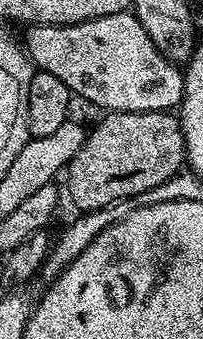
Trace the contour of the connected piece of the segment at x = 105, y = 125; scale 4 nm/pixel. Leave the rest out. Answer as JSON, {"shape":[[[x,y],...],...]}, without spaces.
{"shape":[[[106,112],[93,127],[89,127],[80,152],[72,156],[64,171],[66,190],[74,201],[75,211],[87,212],[108,208],[120,200],[141,196],[152,188],[164,184],[183,169],[186,161],[186,145],[182,135],[182,123],[170,112]]]}

